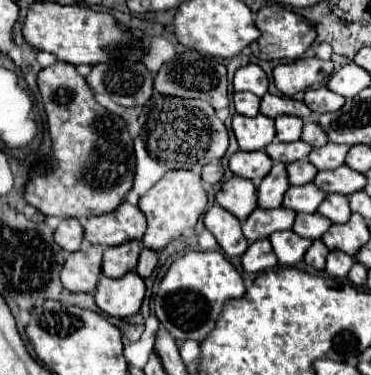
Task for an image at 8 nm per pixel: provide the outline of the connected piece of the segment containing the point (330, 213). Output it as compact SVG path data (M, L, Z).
M327 194L325 200L319 204L317 212L321 216L329 218L335 224L345 224L349 220L349 216L351 216L347 196L343 196L343 194Z

